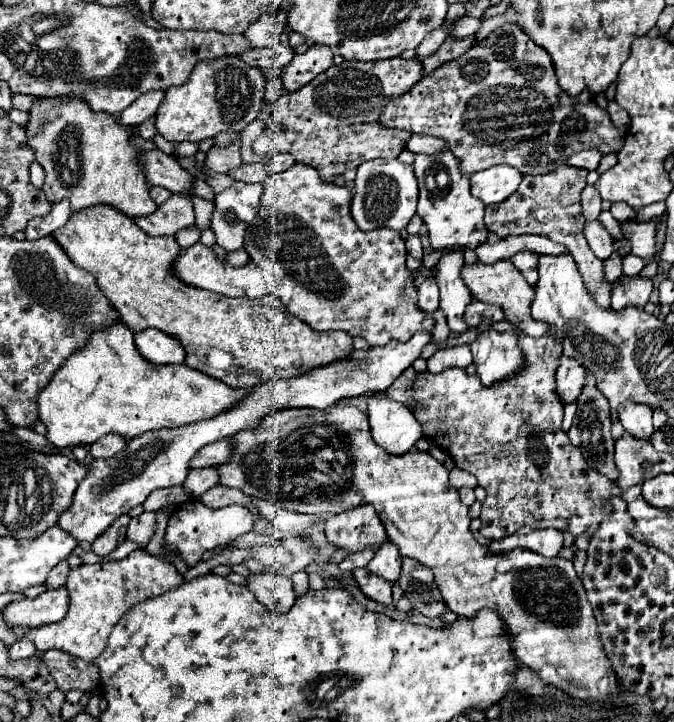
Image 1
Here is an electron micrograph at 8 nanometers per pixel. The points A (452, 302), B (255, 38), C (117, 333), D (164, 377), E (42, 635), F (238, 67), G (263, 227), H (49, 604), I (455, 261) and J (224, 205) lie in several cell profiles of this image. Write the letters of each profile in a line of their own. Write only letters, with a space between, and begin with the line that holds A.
A I
B
C D
E
F
G
H
J

